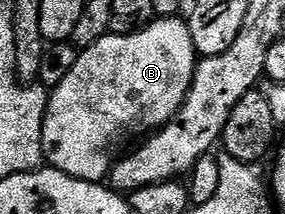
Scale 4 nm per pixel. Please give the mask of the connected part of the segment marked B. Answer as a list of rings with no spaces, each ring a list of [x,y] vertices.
[[[158,18],[138,32],[127,36],[111,34],[100,38],[91,48],[81,49],[68,78],[52,89],[46,101],[44,122],[40,126],[40,152],[45,163],[77,180],[105,181],[116,163],[118,147],[125,140],[157,132],[182,109],[199,59],[189,23],[182,18]]]

